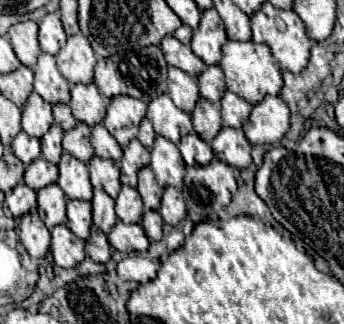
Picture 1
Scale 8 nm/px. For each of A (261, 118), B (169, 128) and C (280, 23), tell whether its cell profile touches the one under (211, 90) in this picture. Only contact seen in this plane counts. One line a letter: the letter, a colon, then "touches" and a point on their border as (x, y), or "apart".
A: apart
B: apart
C: apart

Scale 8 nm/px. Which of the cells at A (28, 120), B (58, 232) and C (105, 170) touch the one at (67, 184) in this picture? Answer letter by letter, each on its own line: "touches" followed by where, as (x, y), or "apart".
A: apart
B: apart
C: touches (89, 176)

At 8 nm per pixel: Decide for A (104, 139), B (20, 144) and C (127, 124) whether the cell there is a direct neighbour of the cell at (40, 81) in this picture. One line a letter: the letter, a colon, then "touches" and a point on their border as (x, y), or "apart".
A: apart
B: apart
C: apart

